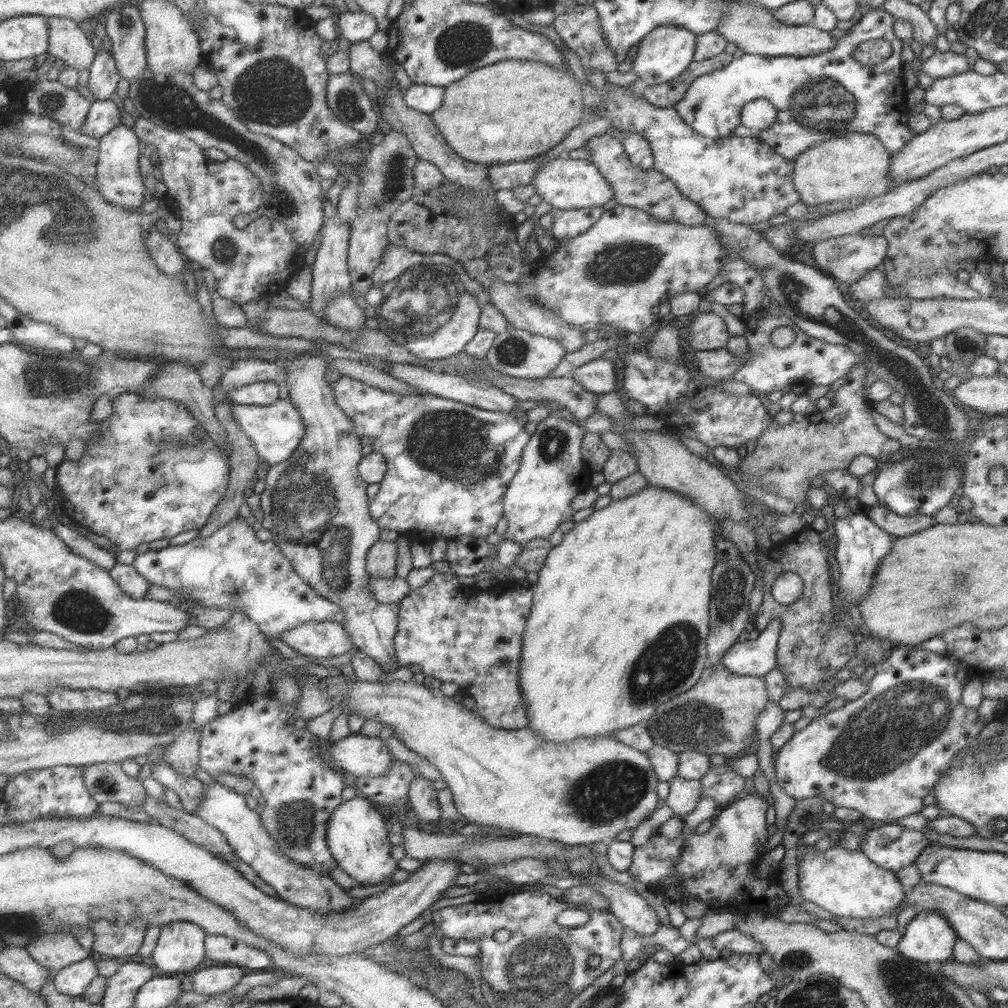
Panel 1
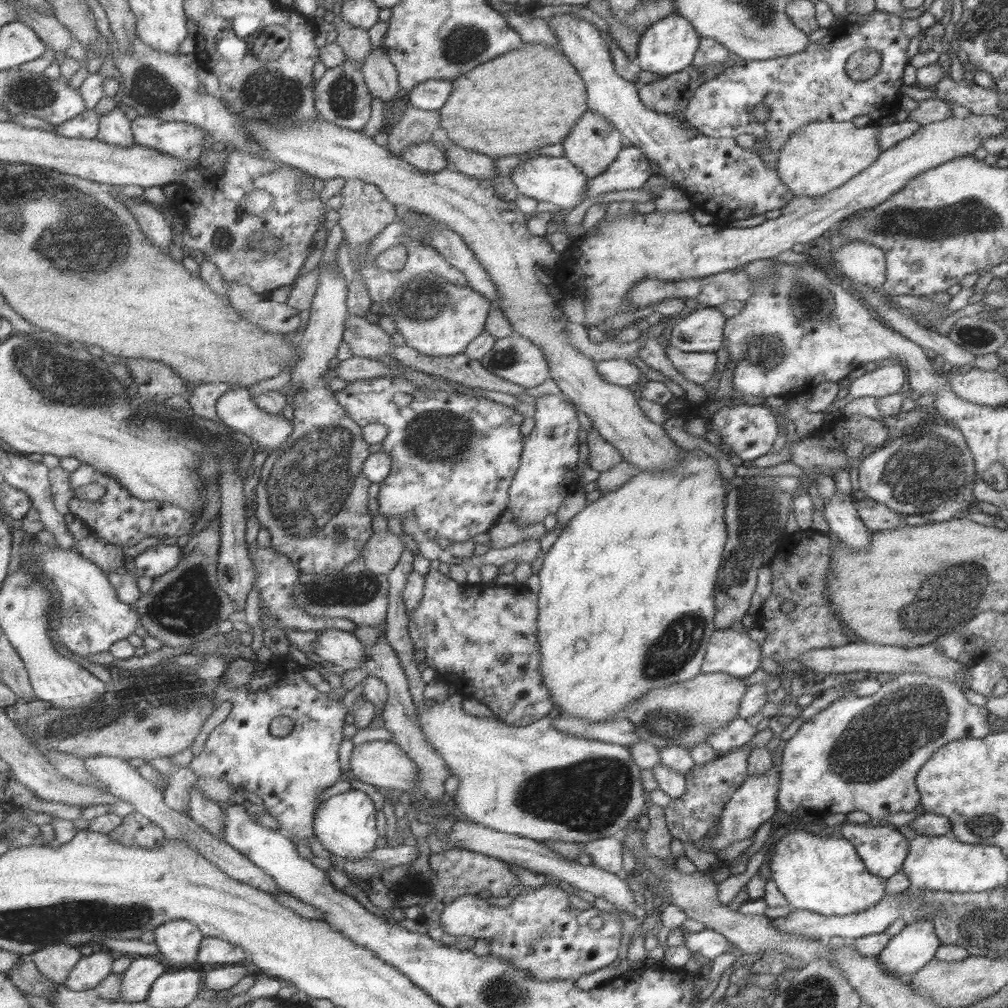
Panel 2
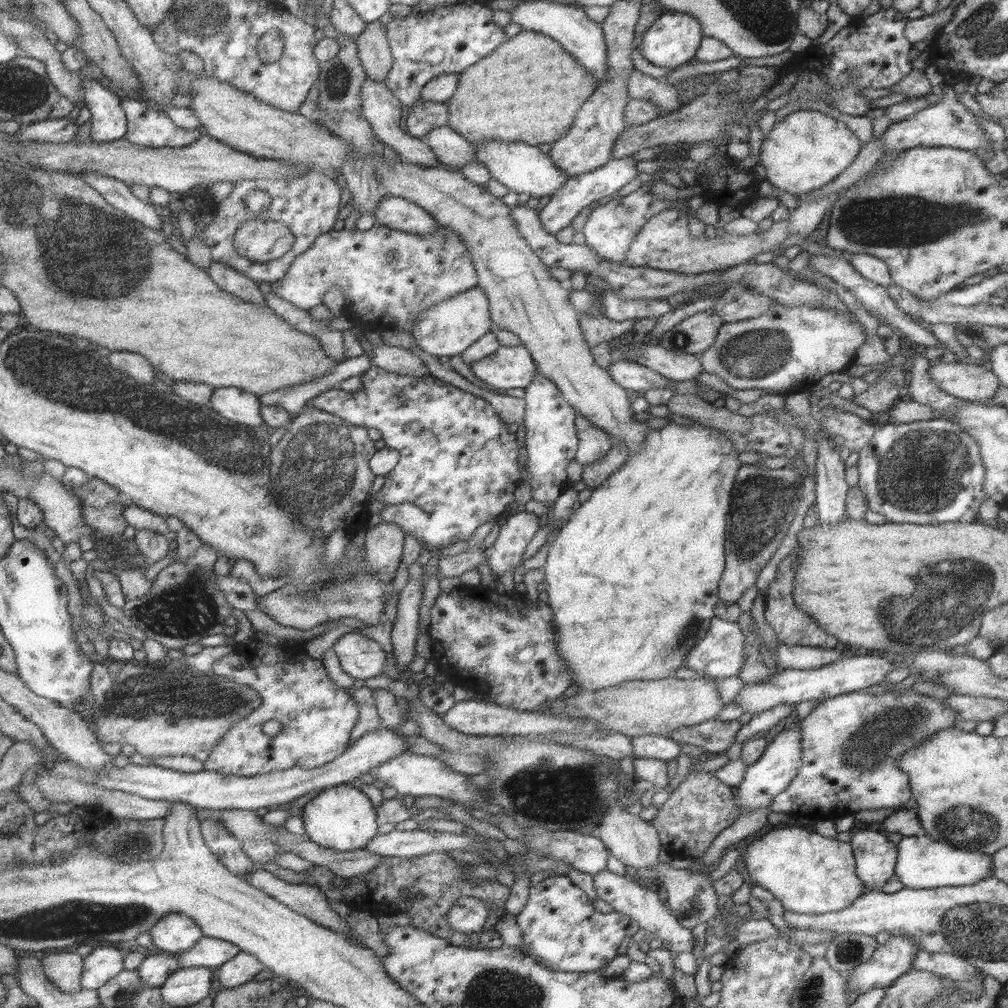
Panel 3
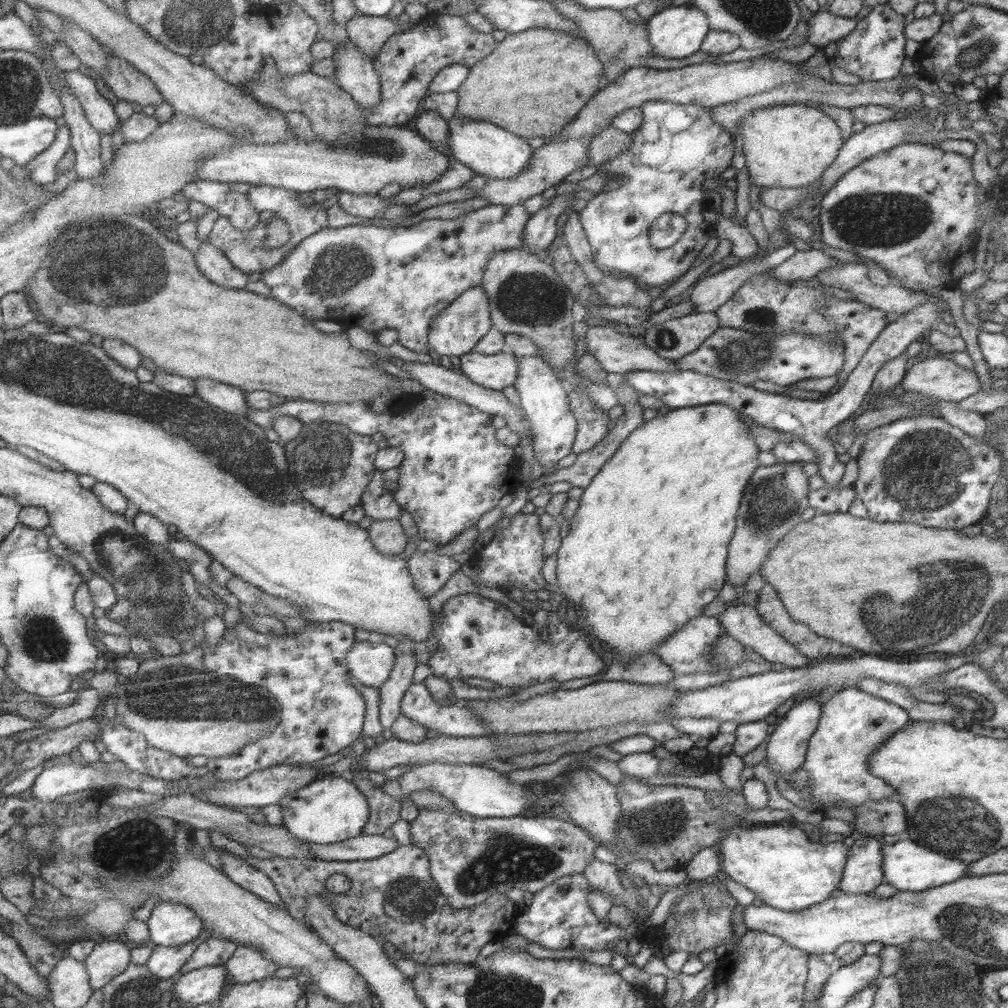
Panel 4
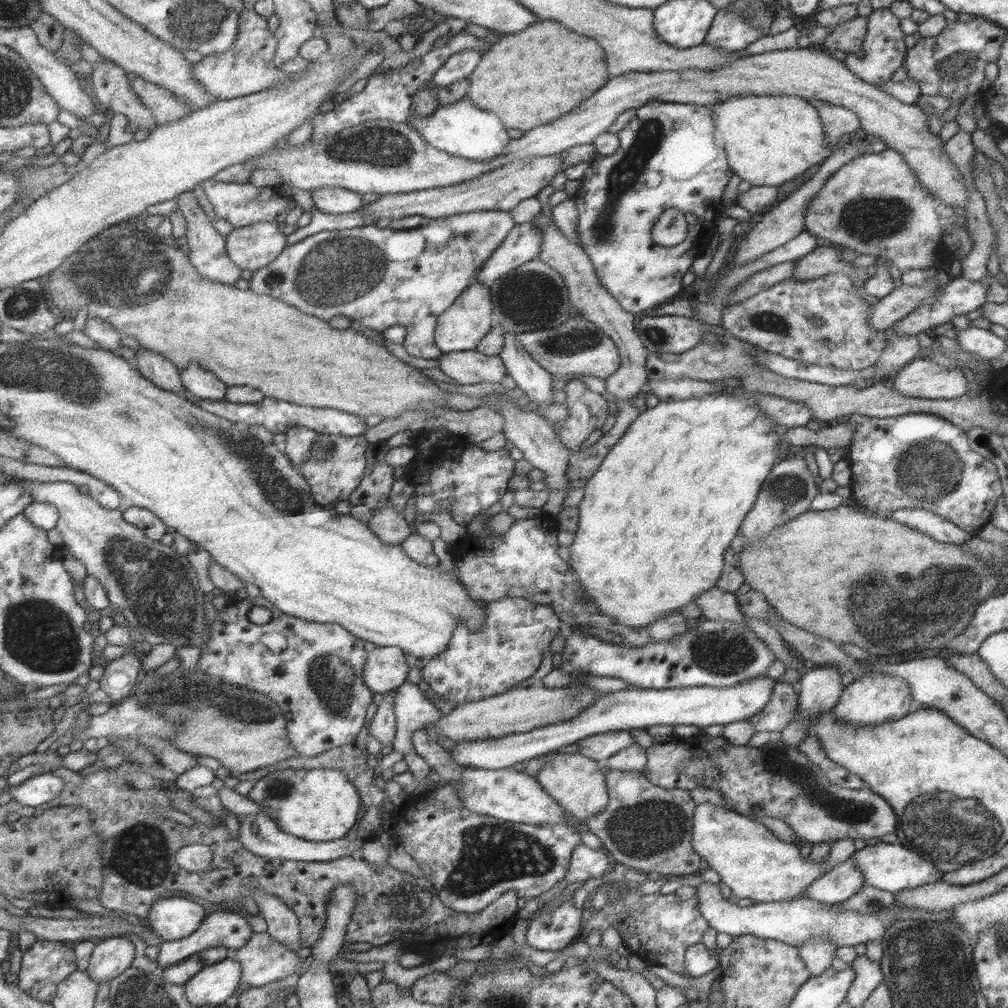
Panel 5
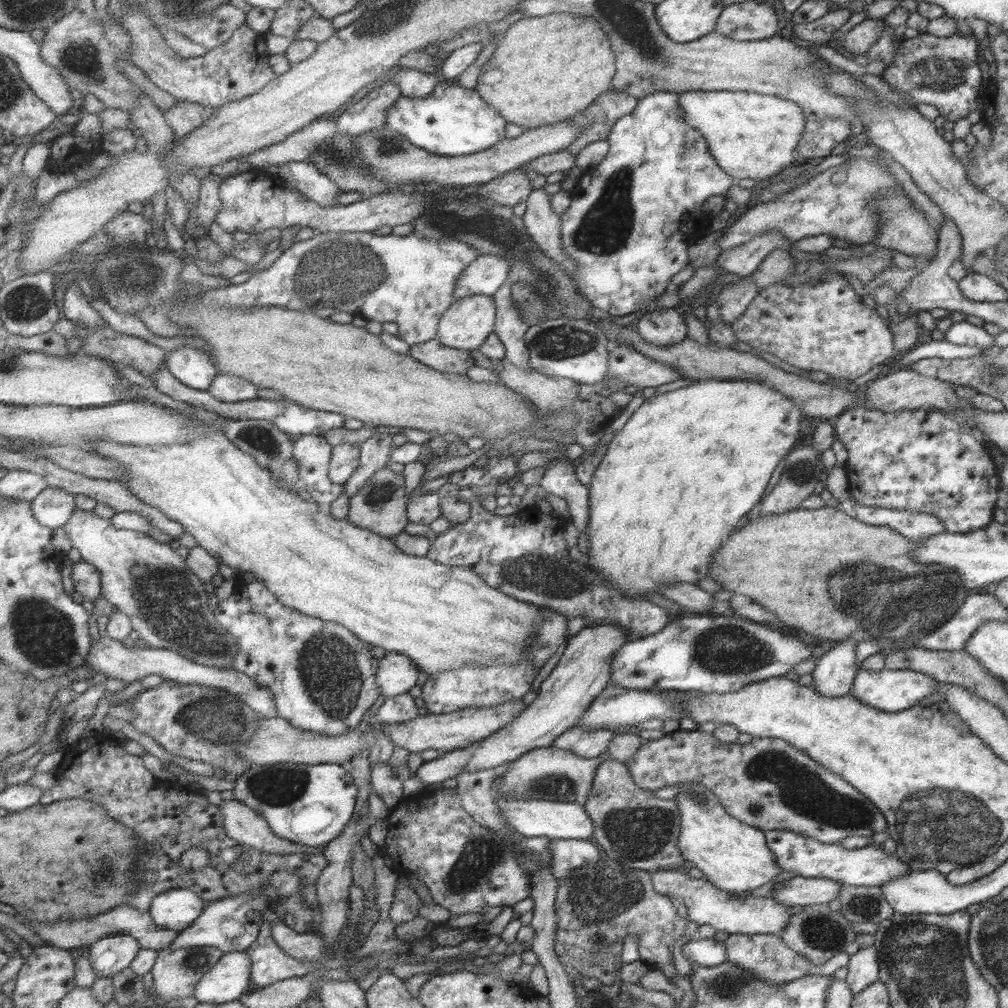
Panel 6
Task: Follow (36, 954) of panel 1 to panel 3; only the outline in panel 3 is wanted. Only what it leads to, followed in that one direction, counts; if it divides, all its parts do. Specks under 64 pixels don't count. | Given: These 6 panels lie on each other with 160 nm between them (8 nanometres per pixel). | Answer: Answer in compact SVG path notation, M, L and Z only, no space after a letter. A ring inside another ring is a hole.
M51 952L41 959L48 977L65 992L79 992L84 989L84 955L75 952Z

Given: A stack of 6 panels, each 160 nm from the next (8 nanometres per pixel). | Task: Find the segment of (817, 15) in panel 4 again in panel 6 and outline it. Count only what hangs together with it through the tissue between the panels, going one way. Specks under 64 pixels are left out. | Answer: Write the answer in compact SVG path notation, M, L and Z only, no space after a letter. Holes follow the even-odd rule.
M867 18L848 30L836 42L835 47L842 52L848 51L853 54L865 55L871 46L877 42L883 31L884 21L882 19Z

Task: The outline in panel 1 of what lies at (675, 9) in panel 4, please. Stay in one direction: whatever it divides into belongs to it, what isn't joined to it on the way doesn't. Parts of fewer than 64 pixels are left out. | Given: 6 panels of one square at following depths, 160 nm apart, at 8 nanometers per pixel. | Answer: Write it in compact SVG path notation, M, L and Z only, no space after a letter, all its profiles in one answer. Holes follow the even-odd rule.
M663 25L651 29L637 44L632 72L638 76L637 84L650 85L667 82L686 70L694 55L696 34L675 25Z

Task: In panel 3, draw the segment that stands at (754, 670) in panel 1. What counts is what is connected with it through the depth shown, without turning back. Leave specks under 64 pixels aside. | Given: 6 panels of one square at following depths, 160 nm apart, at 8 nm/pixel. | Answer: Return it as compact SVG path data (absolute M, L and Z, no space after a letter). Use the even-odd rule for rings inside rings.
M713 617L707 634L685 656L682 666L713 679L735 676L743 662L745 644L744 635L735 622Z

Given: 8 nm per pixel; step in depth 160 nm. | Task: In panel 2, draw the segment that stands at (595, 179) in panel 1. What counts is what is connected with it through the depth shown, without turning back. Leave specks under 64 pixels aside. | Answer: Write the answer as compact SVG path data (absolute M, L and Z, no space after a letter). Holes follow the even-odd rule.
M534 153L531 158L523 158L512 171L510 179L519 196L551 202L567 212L583 200L586 180L589 180L579 171L579 168L573 167L563 156L553 158L553 156L540 156Z

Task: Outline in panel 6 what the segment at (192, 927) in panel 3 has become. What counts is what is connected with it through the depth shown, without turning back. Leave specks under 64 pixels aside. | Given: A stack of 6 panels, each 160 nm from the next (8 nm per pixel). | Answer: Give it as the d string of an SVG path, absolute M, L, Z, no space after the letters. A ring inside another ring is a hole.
M171 889L153 899L148 910L166 929L188 929L204 913L207 901L191 889Z

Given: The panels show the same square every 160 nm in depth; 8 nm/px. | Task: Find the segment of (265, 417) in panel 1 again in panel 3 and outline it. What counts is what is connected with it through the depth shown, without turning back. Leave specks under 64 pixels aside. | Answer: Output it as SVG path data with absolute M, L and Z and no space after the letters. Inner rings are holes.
M236 386L215 388L211 406L225 418L252 427L265 427L260 397Z

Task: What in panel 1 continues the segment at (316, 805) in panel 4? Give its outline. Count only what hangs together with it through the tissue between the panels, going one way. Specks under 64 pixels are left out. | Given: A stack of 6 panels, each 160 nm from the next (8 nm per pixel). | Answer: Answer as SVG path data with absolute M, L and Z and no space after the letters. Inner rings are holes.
M365 796L342 802L329 819L327 838L335 861L343 871L364 886L388 882L388 876L398 868L398 860L391 856L392 844L385 826L385 816L377 810L376 803Z

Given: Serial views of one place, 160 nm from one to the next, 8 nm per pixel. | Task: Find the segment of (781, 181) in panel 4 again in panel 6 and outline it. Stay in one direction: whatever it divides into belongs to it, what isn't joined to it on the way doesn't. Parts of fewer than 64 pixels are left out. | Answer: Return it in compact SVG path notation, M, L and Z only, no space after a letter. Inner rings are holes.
M689 91L678 94L683 123L701 134L709 155L734 180L767 180L797 160L795 146L807 121L795 103L740 91Z

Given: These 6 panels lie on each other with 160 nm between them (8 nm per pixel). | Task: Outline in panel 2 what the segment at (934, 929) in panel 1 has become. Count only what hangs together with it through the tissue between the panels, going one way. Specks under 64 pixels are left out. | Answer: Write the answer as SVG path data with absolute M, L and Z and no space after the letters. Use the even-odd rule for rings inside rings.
M915 920L889 937L876 961L884 970L906 978L933 959L939 945L932 924L926 920Z

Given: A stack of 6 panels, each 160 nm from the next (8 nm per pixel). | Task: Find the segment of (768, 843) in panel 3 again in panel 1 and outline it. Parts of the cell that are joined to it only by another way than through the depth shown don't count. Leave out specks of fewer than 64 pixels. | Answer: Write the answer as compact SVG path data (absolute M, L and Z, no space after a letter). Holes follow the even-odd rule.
M832 843L825 852L815 852L809 846L804 851L796 866L800 898L813 902L838 919L884 915L898 907L906 895L894 872L873 865L859 849L845 850L841 845Z

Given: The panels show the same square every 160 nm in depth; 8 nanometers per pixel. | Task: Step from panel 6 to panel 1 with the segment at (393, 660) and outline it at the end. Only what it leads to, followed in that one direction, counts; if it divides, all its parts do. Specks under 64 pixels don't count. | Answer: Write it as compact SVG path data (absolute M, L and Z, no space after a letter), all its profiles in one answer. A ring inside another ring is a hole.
M333 621L307 622L293 630L287 630L279 640L298 654L315 659L332 659L351 652L354 646L348 630Z

